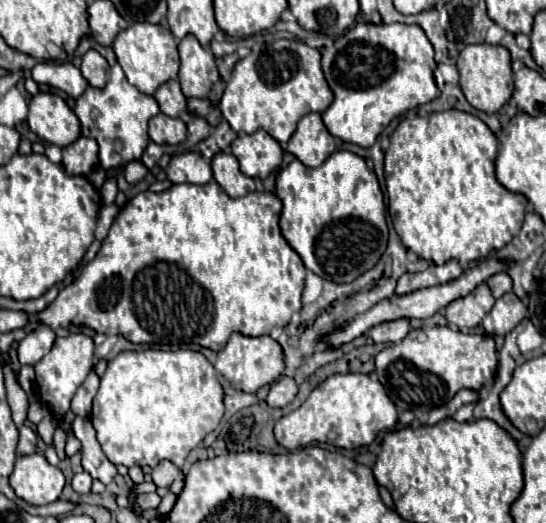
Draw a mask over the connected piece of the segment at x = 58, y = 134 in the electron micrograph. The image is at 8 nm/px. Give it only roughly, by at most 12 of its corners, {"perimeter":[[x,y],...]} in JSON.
{"perimeter":[[58,95],[30,101],[30,129],[66,147],[80,137],[80,121]]}

